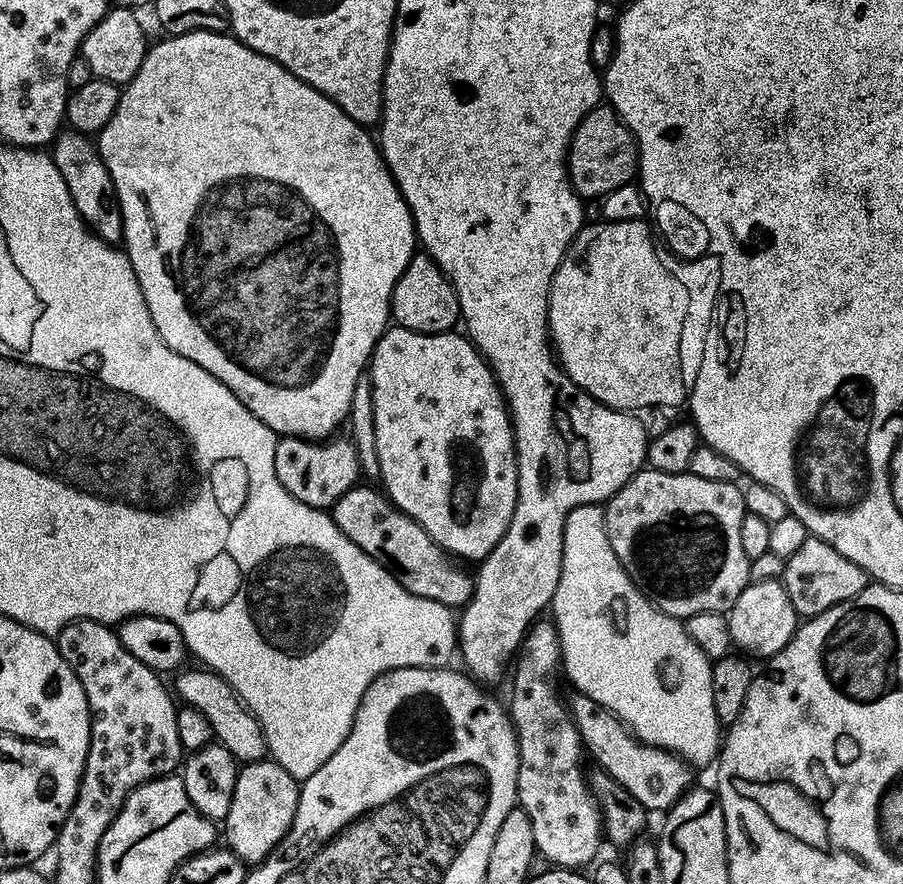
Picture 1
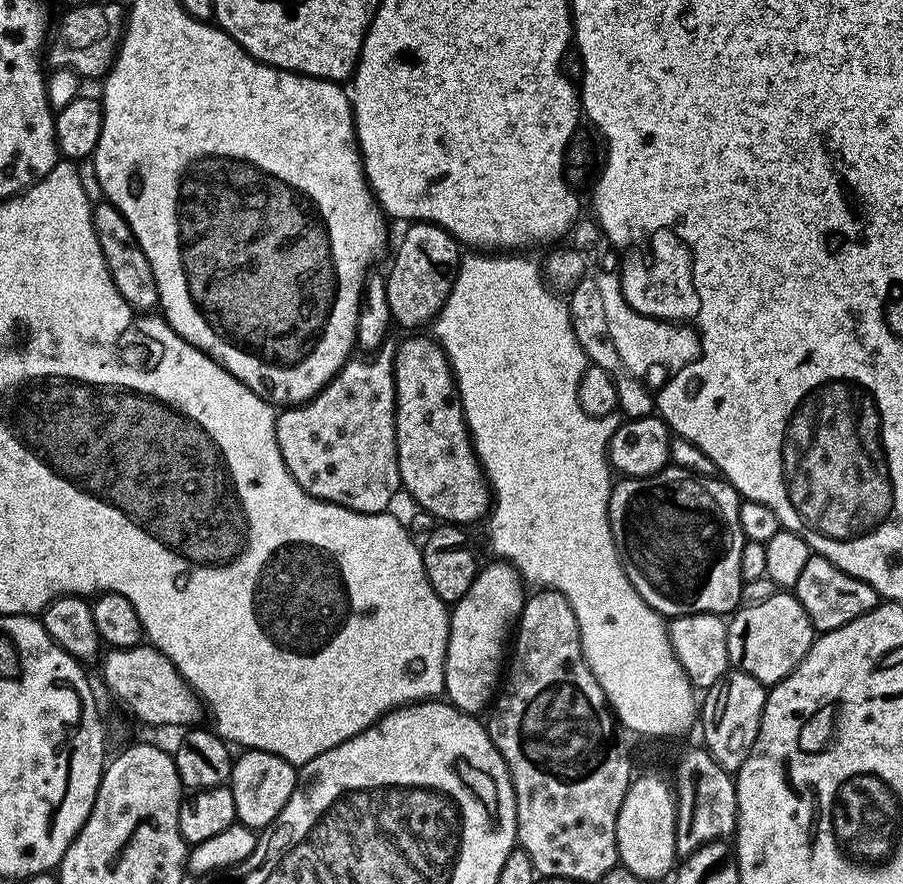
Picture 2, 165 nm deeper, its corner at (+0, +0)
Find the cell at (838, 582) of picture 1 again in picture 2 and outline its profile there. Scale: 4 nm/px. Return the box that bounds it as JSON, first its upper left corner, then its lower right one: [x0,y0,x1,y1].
[794,555,882,634]

